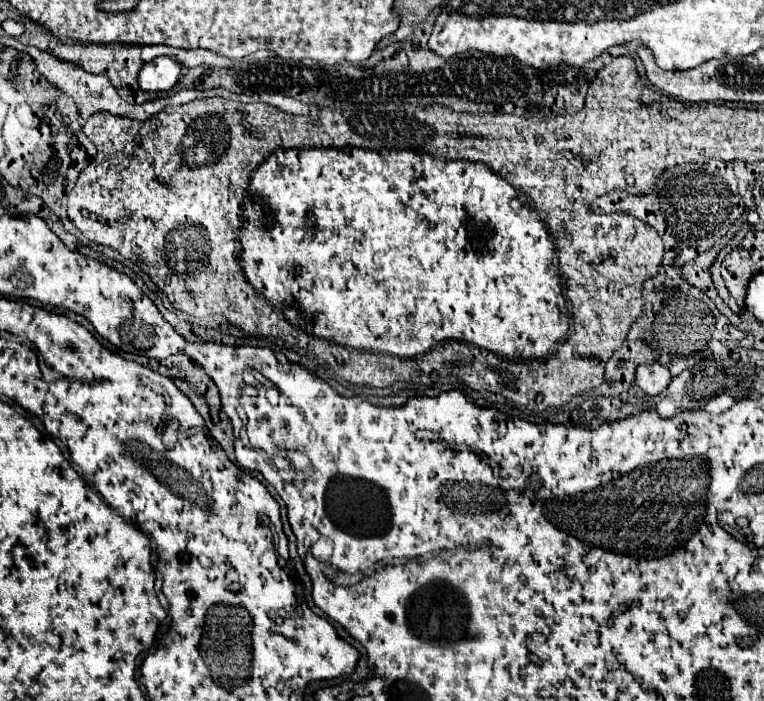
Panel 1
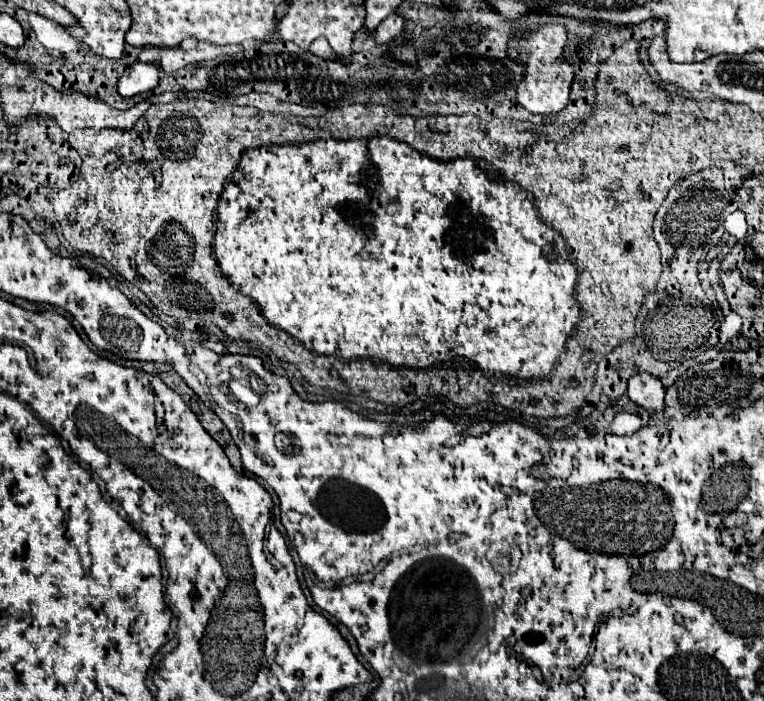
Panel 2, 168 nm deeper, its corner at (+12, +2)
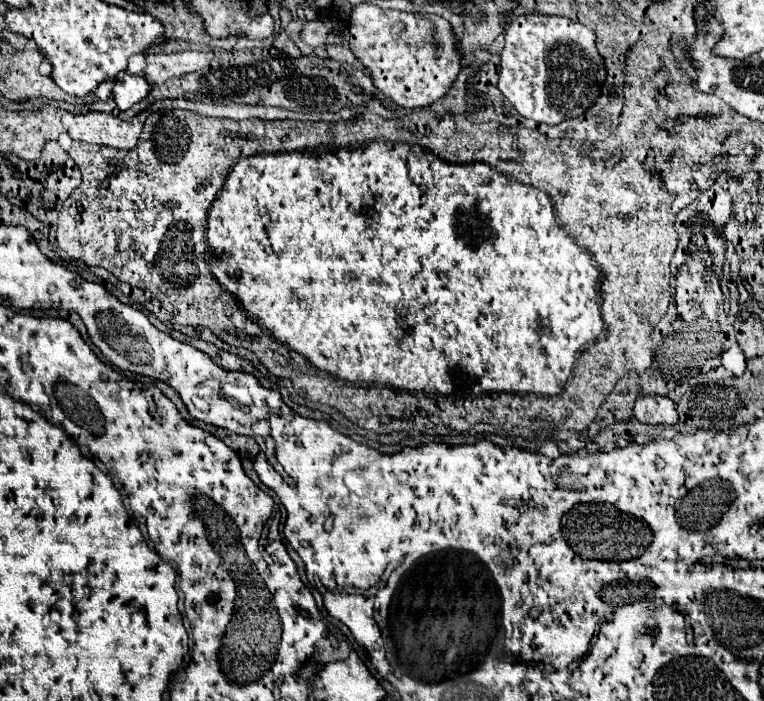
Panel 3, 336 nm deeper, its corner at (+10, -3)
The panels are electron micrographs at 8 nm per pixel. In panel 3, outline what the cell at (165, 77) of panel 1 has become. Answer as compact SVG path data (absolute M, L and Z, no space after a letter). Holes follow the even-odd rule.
M121 72L113 86L113 100L121 112L129 110L133 104L141 102L149 92L147 80L143 76L131 76L127 72Z

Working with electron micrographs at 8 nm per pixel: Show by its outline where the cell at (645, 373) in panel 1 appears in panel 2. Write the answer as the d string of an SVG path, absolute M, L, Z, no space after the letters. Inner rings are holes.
M643 371L643 373L635 373L629 379L627 395L637 405L641 405L641 407L645 407L649 411L659 411L659 409L663 409L665 387L661 385L661 381L657 377Z

